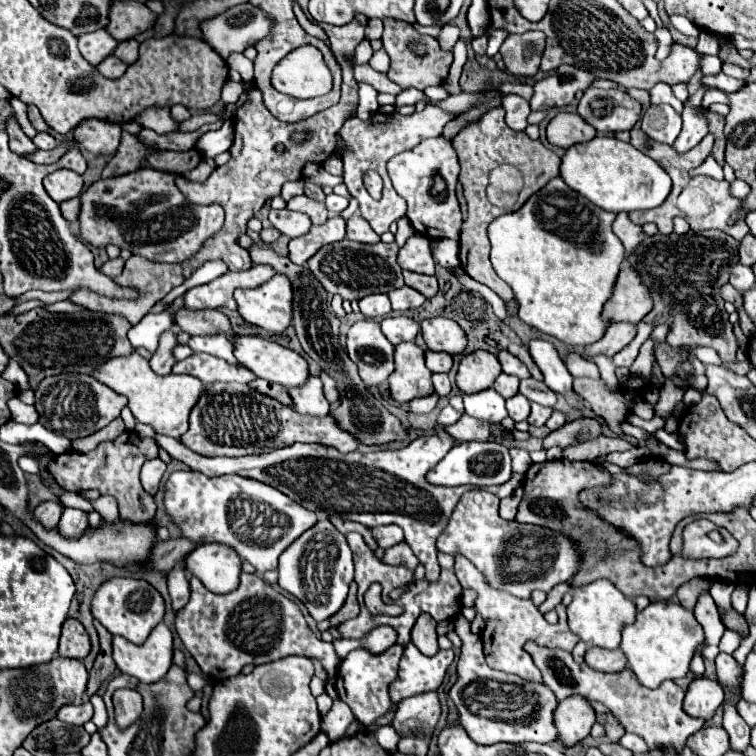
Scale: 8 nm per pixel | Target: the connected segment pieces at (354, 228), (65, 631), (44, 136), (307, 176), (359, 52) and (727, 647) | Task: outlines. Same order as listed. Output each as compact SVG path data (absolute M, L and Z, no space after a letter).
M356 212L348 222L346 222L346 238L362 244L378 244L380 236L372 230L372 226Z
M66 618L62 624L58 654L82 660L88 656L88 652L90 652L90 638L84 626L76 618Z
M38 132L38 134L32 138L32 142L34 142L36 148L40 148L40 150L52 150L52 148L56 148L56 140L54 140L54 136L48 134L48 132Z
M308 162L304 168L302 168L302 180L310 181L318 186L336 186L336 184L343 183L342 176L332 176L332 174L326 174L326 170L322 166L318 166L316 162Z
M362 40L358 46L356 46L356 52L354 52L354 64L368 64L368 60L372 58L374 50L370 46L368 40Z
M726 628L724 630L724 636L720 638L720 650L722 652L734 652L734 650L738 650L740 648L740 644L742 644L742 640L744 640L746 636L744 634L740 634L740 632L736 632L736 630L730 630L730 628Z

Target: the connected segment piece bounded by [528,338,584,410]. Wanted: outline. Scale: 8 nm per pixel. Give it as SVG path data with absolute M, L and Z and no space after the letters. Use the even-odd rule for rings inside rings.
M532 338L528 350L530 350L530 356L534 358L536 366L544 374L546 386L550 390L554 390L554 392L564 394L570 408L582 410L584 402L574 394L574 390L572 390L572 374L566 370L566 366L564 366L562 358L558 356L554 344L550 344L550 342L542 340L542 338Z

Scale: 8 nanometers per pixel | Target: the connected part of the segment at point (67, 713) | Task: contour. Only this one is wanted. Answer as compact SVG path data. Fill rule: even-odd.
M84 702L80 706L66 704L58 710L58 720L66 722L66 724L72 724L72 726L82 726L90 718L92 718L92 704L90 702Z

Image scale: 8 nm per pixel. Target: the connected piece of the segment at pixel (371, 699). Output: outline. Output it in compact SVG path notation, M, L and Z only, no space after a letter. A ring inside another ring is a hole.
M394 644L382 654L372 654L370 650L356 649L352 650L340 664L338 678L336 678L336 692L342 702L346 702L356 716L356 720L362 726L370 726L378 718L386 716L392 708L392 700L388 694L388 688L392 680L398 678L398 662L402 658L404 648L400 644ZM384 658L388 658L388 664L384 664Z

